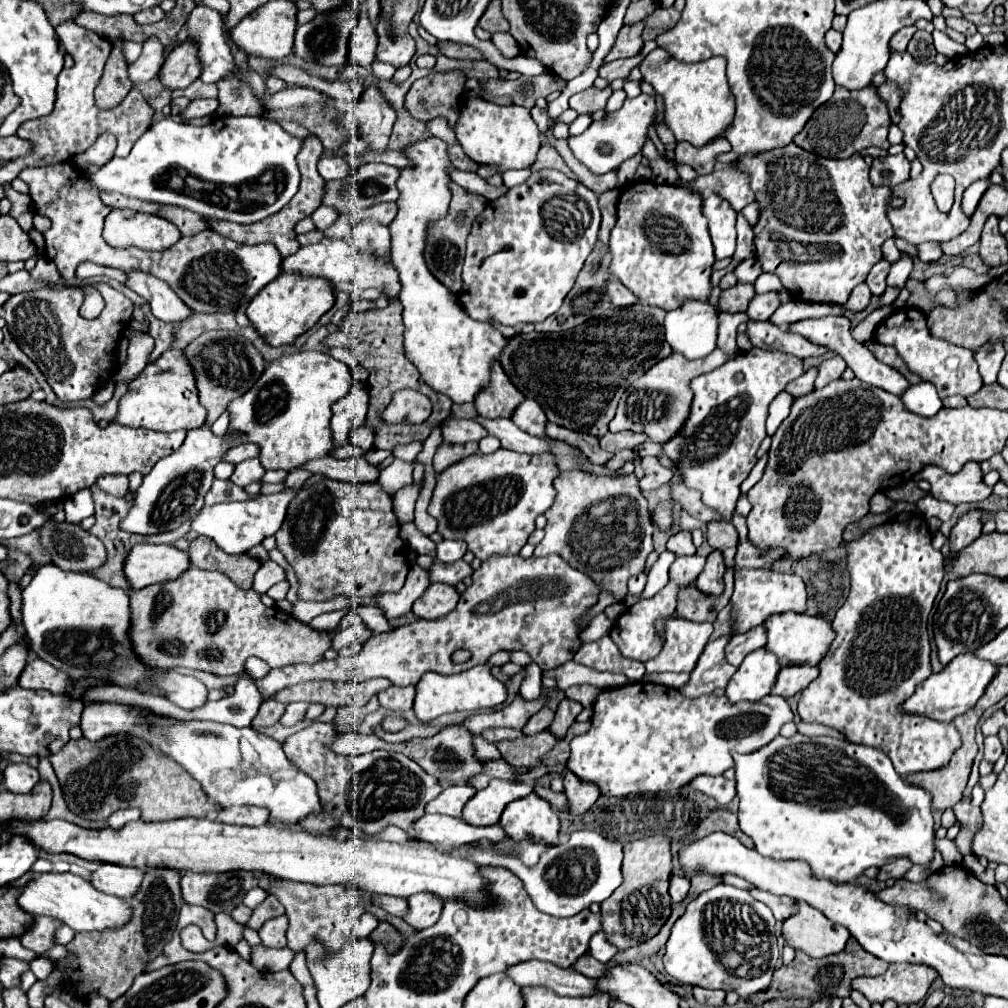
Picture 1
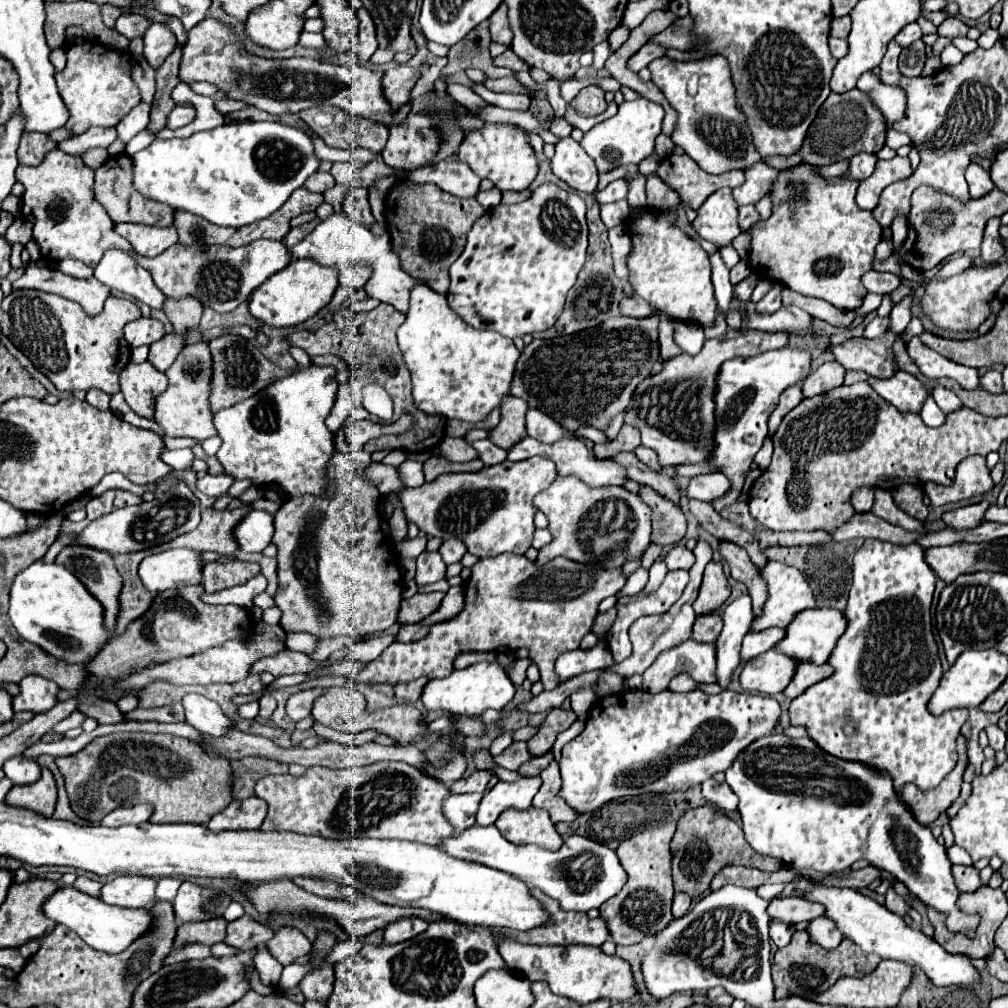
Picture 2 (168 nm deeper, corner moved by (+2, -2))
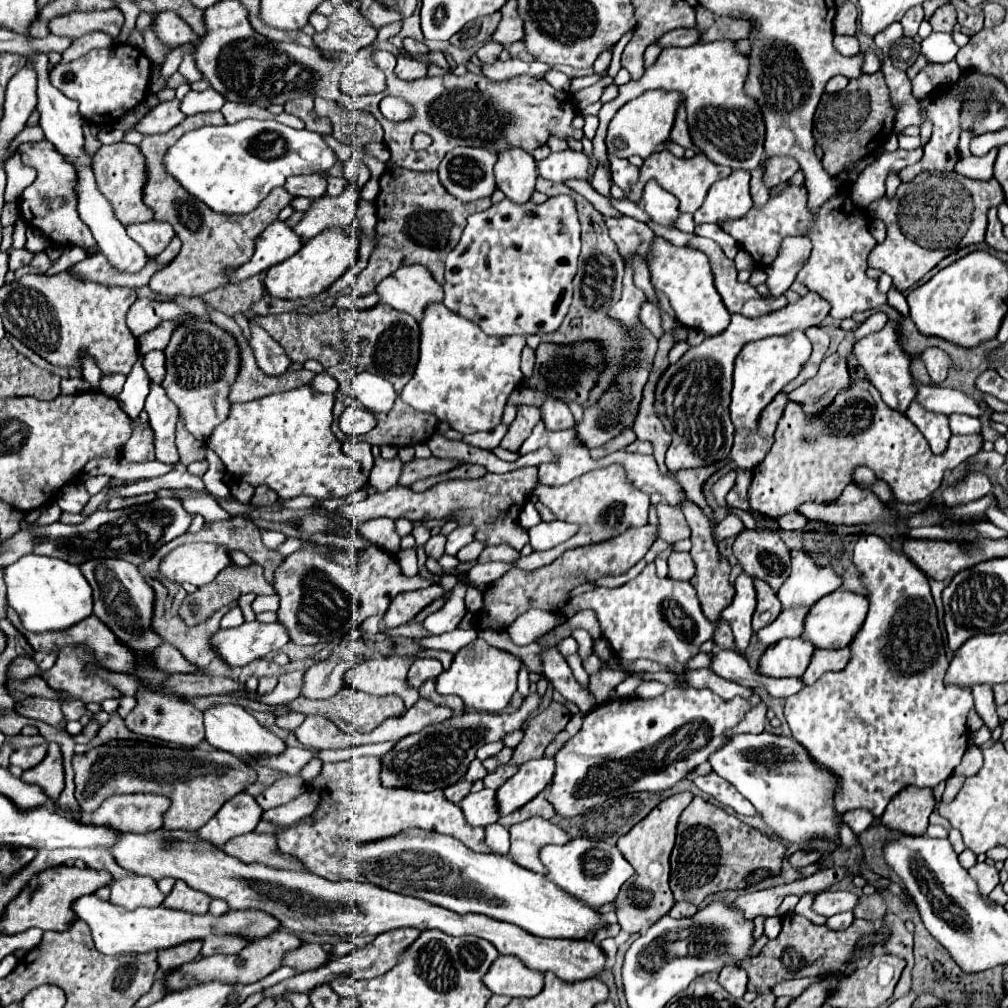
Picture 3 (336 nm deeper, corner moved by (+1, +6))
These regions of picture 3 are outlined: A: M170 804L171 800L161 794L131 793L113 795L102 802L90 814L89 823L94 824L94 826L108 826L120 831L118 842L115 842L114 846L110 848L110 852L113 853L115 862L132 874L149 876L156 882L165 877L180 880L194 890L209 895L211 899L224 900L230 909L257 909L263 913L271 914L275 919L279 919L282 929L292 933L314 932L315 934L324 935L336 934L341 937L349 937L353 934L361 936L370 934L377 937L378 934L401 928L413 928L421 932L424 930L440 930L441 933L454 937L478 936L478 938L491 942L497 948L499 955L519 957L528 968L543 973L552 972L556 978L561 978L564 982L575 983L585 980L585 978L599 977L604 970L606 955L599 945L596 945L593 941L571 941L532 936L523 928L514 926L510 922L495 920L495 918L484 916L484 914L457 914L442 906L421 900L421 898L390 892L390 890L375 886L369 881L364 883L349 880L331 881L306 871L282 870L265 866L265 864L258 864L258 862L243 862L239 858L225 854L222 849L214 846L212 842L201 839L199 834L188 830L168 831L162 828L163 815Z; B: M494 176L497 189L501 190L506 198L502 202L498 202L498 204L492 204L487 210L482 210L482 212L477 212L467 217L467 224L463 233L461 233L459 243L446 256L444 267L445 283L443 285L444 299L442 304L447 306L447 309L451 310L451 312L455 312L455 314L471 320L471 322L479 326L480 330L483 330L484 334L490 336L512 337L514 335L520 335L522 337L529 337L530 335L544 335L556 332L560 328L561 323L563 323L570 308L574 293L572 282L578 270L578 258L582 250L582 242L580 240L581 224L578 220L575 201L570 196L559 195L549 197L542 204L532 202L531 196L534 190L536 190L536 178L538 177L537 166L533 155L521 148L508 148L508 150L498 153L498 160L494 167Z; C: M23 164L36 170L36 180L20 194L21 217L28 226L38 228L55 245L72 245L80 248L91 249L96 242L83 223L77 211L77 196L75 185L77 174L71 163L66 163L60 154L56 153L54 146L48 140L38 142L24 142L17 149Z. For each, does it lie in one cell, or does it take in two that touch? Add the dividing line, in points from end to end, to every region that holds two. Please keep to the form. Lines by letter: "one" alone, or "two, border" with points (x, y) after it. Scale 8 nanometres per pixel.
A: two, border (161, 827), (152, 831), (132, 832), (125, 830), (120, 833)
B: two, border (506, 198), (515, 203), (530, 201)
C: one

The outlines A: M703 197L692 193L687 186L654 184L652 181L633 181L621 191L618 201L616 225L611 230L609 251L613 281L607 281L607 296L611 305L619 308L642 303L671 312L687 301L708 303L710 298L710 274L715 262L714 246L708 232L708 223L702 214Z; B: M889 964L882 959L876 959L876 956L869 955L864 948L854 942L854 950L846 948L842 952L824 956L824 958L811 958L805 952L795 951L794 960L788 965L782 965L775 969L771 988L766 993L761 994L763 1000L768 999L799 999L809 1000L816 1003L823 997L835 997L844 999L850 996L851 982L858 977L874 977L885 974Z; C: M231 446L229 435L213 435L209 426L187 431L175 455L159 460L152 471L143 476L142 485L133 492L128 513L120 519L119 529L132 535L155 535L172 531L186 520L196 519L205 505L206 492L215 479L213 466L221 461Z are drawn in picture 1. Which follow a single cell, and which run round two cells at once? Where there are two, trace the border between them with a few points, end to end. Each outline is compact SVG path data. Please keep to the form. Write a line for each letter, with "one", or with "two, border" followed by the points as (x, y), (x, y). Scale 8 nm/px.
A: two, border (614, 278), (623, 283), (640, 302)
B: one
C: one

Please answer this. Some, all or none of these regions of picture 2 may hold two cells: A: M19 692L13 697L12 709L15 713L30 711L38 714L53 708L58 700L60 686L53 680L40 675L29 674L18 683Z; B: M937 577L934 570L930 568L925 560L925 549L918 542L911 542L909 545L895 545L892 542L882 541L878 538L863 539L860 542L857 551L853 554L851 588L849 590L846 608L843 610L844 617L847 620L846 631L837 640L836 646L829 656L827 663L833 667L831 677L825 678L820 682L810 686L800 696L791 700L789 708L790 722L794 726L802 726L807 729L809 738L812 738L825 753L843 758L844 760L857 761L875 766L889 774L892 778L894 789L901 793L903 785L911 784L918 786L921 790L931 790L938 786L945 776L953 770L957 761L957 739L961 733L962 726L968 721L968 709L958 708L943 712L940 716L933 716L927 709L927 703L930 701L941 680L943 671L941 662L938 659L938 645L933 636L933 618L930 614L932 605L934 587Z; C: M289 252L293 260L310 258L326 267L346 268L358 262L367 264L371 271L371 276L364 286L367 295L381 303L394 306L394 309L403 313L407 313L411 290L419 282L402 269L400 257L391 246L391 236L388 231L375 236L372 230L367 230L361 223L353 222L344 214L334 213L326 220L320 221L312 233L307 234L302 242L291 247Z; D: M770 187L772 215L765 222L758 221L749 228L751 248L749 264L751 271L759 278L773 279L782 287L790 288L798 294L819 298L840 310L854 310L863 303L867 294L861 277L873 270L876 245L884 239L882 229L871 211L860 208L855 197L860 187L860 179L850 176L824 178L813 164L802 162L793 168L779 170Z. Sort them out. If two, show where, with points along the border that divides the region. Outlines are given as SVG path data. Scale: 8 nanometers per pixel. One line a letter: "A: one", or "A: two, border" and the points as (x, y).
A: one
B: one
C: one
D: one

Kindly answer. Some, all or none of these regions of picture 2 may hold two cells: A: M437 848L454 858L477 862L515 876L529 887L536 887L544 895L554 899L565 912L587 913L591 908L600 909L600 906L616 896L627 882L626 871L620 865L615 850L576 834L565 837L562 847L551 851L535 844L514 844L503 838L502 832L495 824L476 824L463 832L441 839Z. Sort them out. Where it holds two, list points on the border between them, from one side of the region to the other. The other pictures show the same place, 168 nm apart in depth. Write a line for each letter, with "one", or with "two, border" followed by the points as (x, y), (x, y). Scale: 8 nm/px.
A: one

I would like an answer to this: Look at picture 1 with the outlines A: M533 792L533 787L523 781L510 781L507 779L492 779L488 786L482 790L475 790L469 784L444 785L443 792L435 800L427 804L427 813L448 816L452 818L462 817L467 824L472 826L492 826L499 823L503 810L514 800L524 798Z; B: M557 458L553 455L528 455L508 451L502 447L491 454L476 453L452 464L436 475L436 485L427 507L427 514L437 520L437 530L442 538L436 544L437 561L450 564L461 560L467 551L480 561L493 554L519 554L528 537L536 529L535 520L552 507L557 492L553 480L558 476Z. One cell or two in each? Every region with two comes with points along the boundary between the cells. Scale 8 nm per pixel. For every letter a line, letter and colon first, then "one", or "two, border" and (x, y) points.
A: two, border (477, 790), (463, 806), (462, 816)
B: two, border (442, 539), (461, 539), (466, 544), (467, 550)

